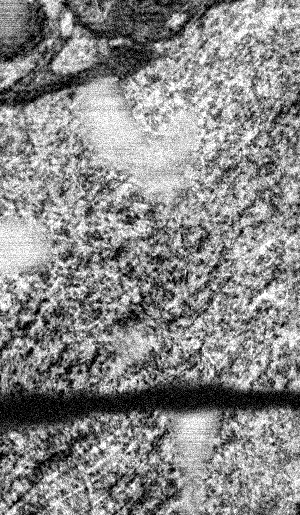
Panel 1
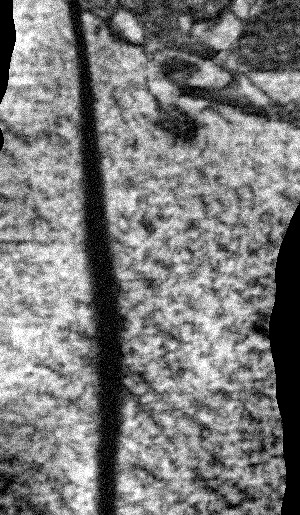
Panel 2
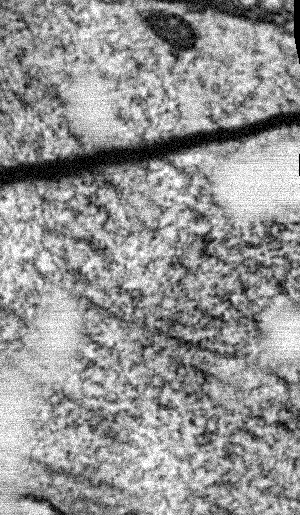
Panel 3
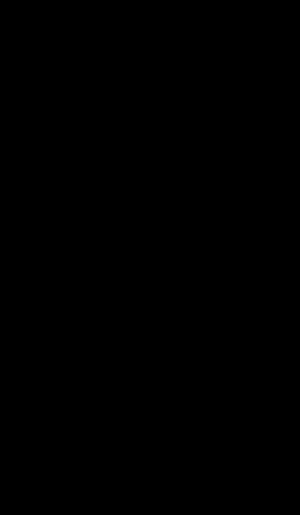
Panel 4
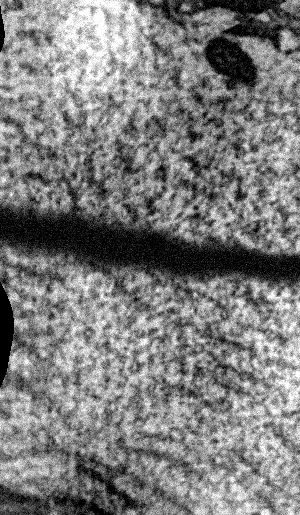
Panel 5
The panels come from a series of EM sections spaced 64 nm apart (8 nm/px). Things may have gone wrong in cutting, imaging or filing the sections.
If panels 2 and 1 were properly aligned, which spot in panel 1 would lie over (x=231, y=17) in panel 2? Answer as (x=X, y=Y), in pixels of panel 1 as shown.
(x=73, y=41)

